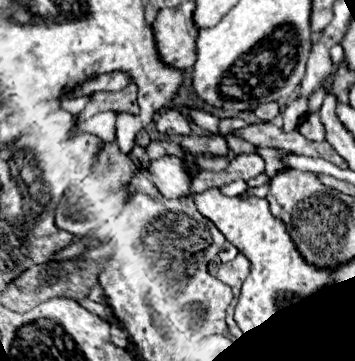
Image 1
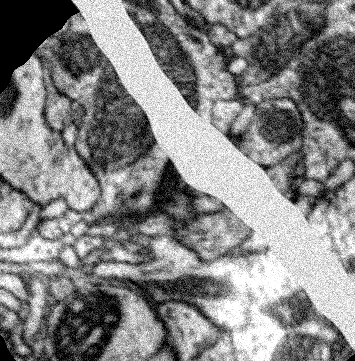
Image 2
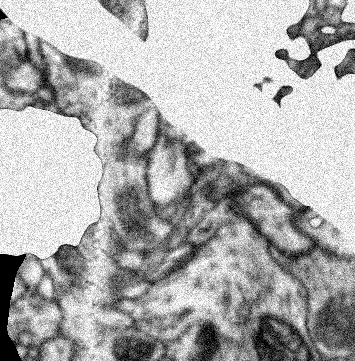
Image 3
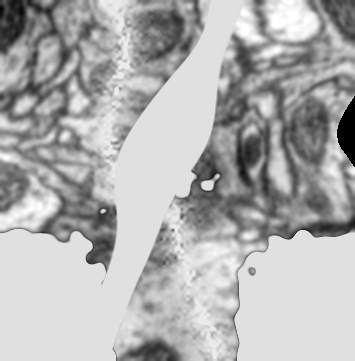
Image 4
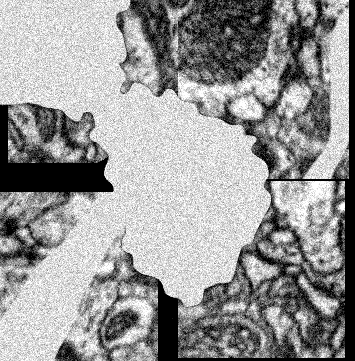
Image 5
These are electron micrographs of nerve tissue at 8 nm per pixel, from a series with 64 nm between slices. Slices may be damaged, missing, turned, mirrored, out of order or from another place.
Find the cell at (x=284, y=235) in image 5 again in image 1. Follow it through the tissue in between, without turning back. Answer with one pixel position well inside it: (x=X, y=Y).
(x=239, y=187)

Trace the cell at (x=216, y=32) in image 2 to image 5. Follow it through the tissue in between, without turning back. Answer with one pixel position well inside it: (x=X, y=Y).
(x=309, y=64)

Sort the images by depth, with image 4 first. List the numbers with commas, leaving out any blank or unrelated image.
4, 3, 1, 2, 5

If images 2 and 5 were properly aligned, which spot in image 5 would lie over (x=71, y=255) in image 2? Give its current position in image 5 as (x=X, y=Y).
(x=271, y=285)

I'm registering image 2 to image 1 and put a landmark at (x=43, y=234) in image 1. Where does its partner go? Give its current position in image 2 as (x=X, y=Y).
(x=297, y=87)

